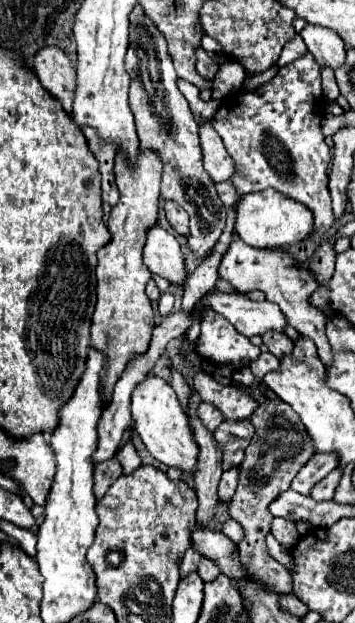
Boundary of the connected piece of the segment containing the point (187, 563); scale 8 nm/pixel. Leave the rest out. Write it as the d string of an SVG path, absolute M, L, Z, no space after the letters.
M189 548L189 550L185 552L181 564L179 564L179 574L181 574L181 578L189 576L189 572L197 572L197 564L199 564L201 560L203 560L201 552L197 552L195 548Z

